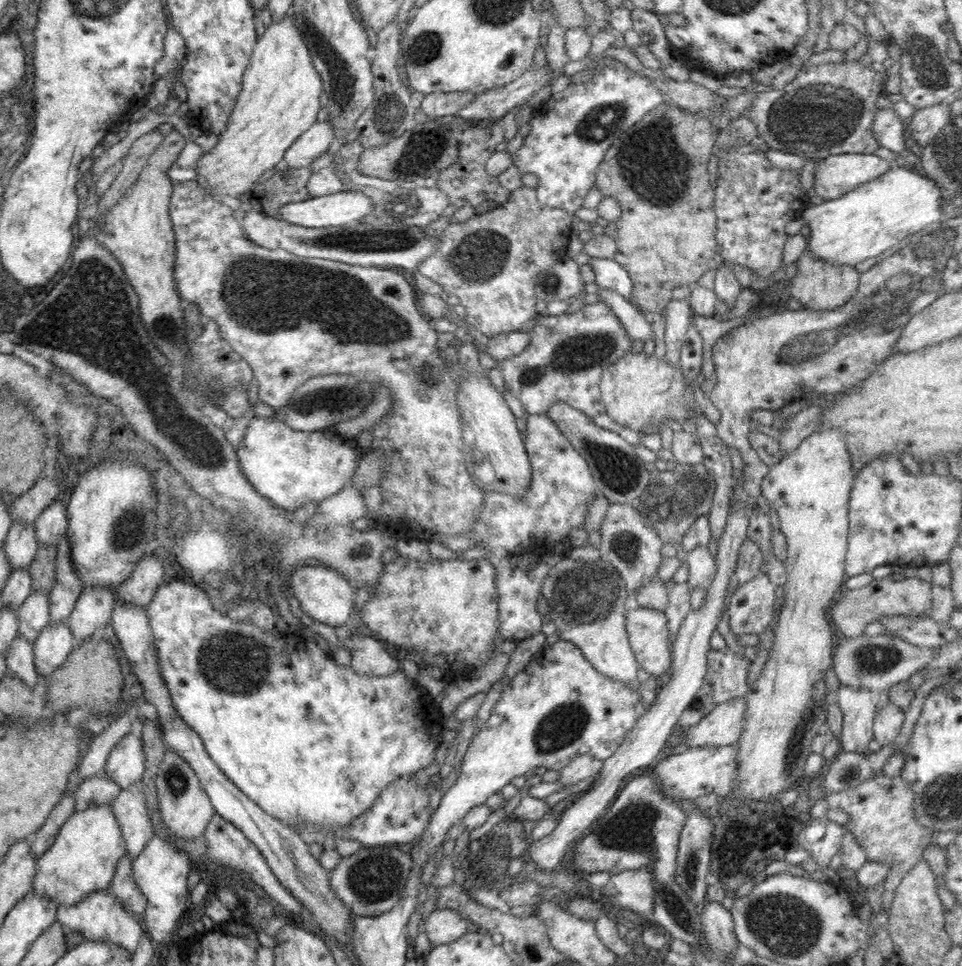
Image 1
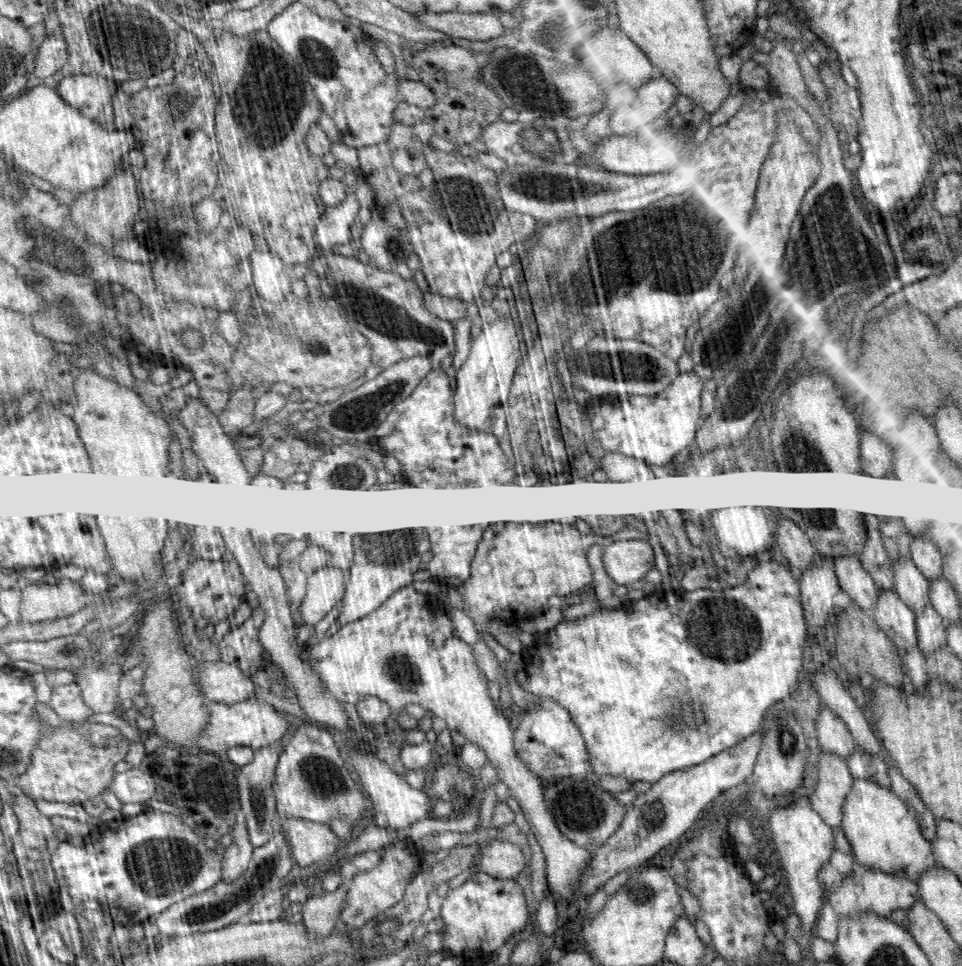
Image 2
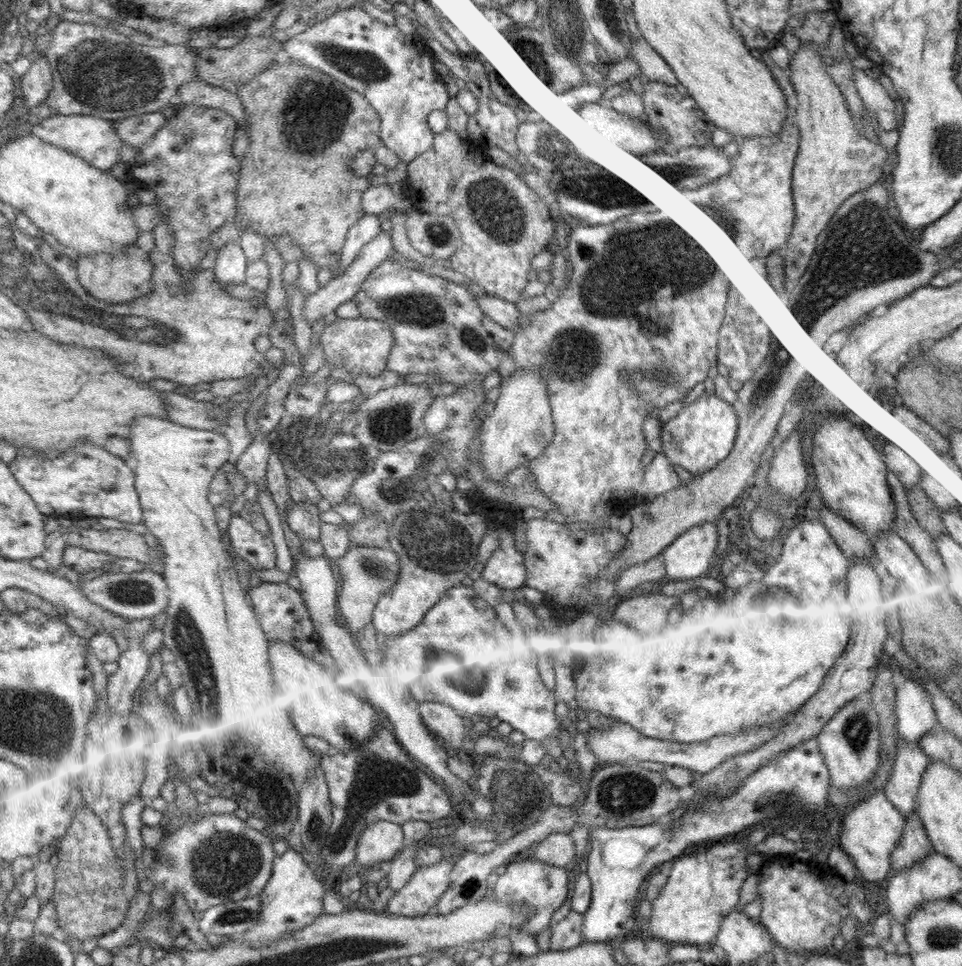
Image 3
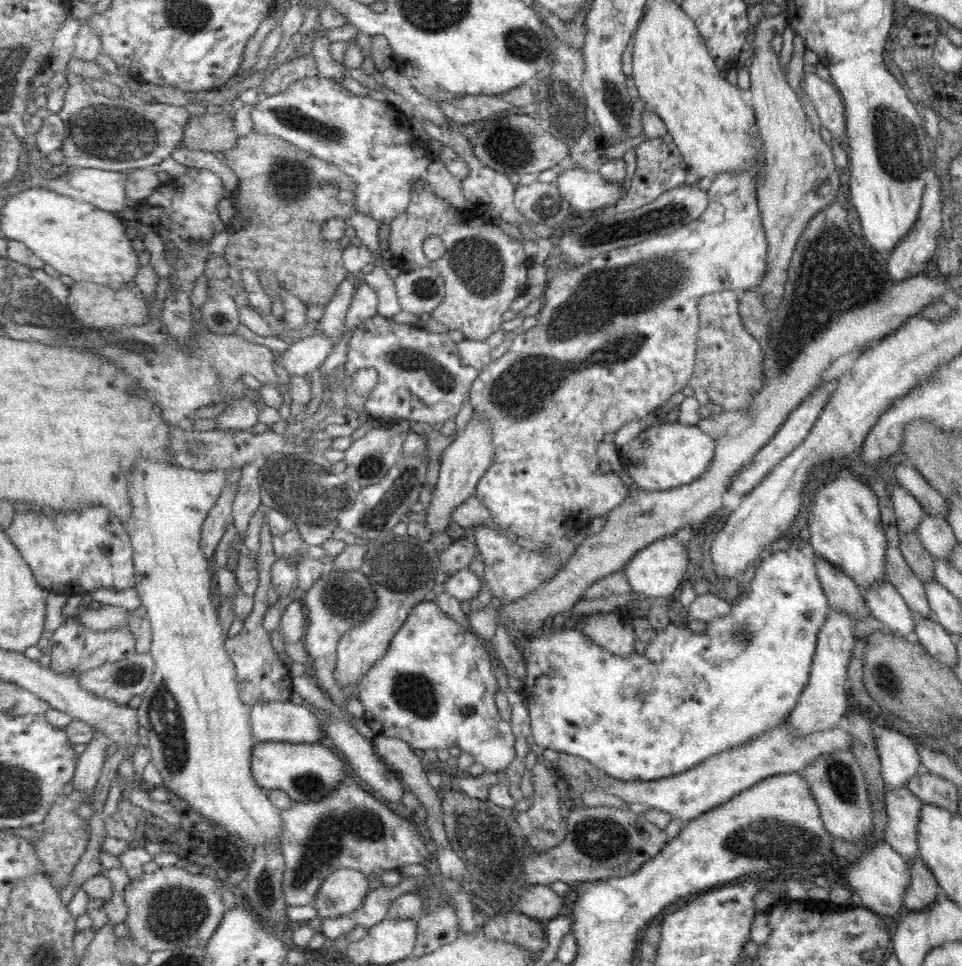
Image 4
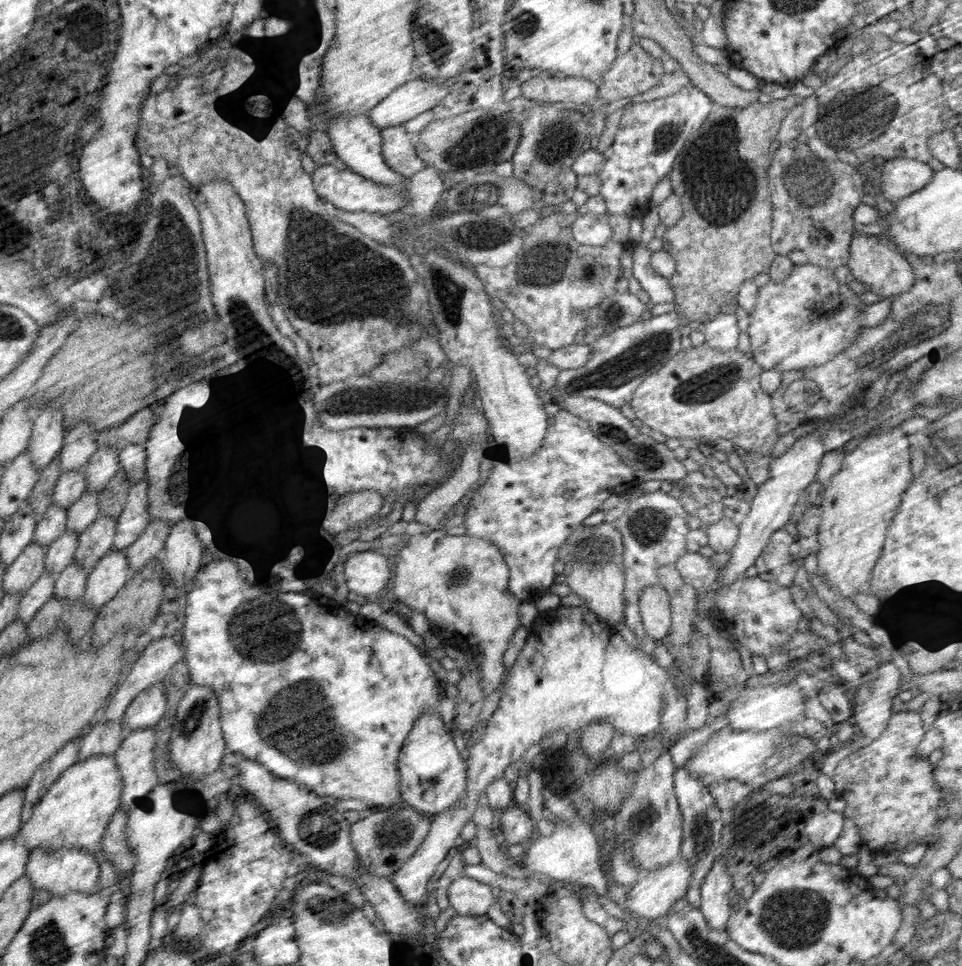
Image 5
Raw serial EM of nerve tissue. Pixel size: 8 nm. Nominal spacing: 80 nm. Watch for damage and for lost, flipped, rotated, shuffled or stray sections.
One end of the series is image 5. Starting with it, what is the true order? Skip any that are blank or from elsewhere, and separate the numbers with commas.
5, 2, 1, 3, 4

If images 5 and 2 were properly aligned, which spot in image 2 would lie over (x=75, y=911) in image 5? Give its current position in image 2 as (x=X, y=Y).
(x=864, y=920)

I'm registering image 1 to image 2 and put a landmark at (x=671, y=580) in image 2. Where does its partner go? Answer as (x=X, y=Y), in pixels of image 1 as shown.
(x=282, y=617)

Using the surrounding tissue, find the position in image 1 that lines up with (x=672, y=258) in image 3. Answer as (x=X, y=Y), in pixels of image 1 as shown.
(x=293, y=296)

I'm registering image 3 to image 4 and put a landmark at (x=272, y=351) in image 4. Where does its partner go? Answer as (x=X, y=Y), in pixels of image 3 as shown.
(x=279, y=311)

